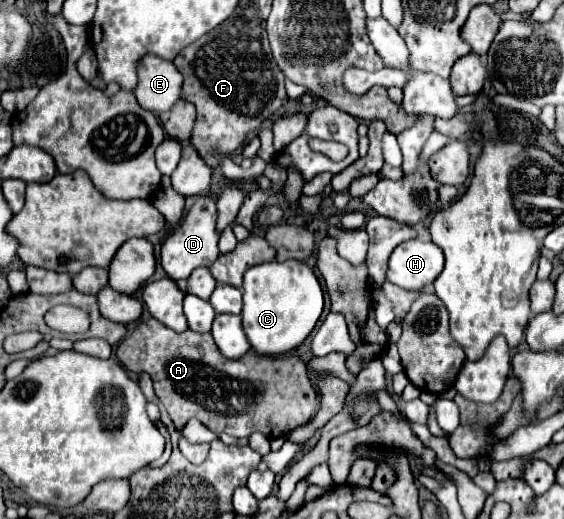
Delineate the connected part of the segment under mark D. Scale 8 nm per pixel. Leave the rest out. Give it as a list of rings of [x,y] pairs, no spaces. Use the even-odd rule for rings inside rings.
[[[199,198],[193,204],[193,208],[187,212],[187,216],[183,218],[181,226],[163,242],[163,246],[161,246],[161,266],[171,280],[187,278],[195,268],[211,266],[217,260],[217,256],[219,256],[219,248],[217,248],[219,236],[215,232],[215,220],[217,220],[215,202],[211,198]]]

